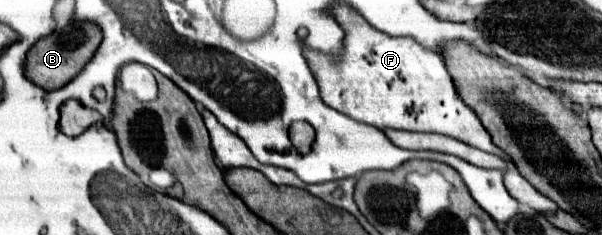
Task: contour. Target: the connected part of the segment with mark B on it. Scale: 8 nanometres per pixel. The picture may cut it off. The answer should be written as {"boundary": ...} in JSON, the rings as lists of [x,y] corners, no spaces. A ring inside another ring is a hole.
{"boundary":[[[74,22],[74,24],[68,24],[66,28],[54,32],[52,36],[42,38],[28,52],[28,60],[26,60],[28,78],[32,82],[36,82],[38,86],[42,86],[44,90],[56,90],[56,88],[64,86],[92,58],[92,54],[96,52],[100,40],[102,40],[102,34],[100,34],[100,28],[96,24],[90,24],[90,22]]]}

